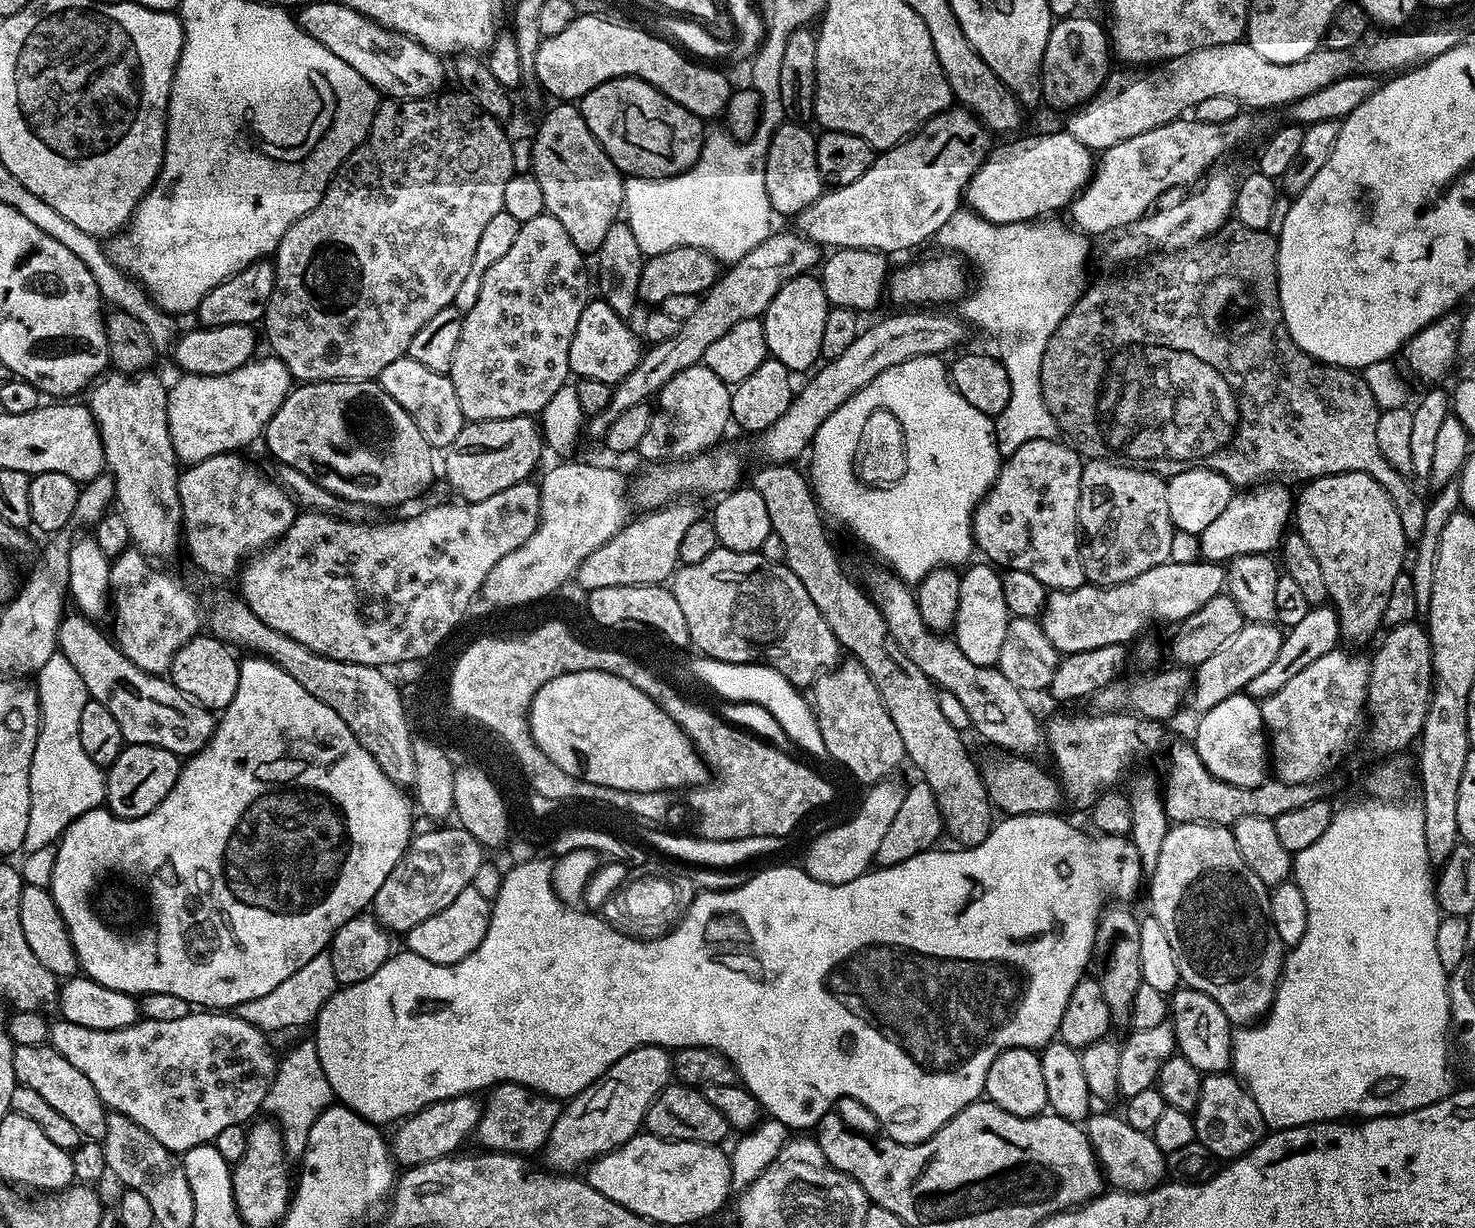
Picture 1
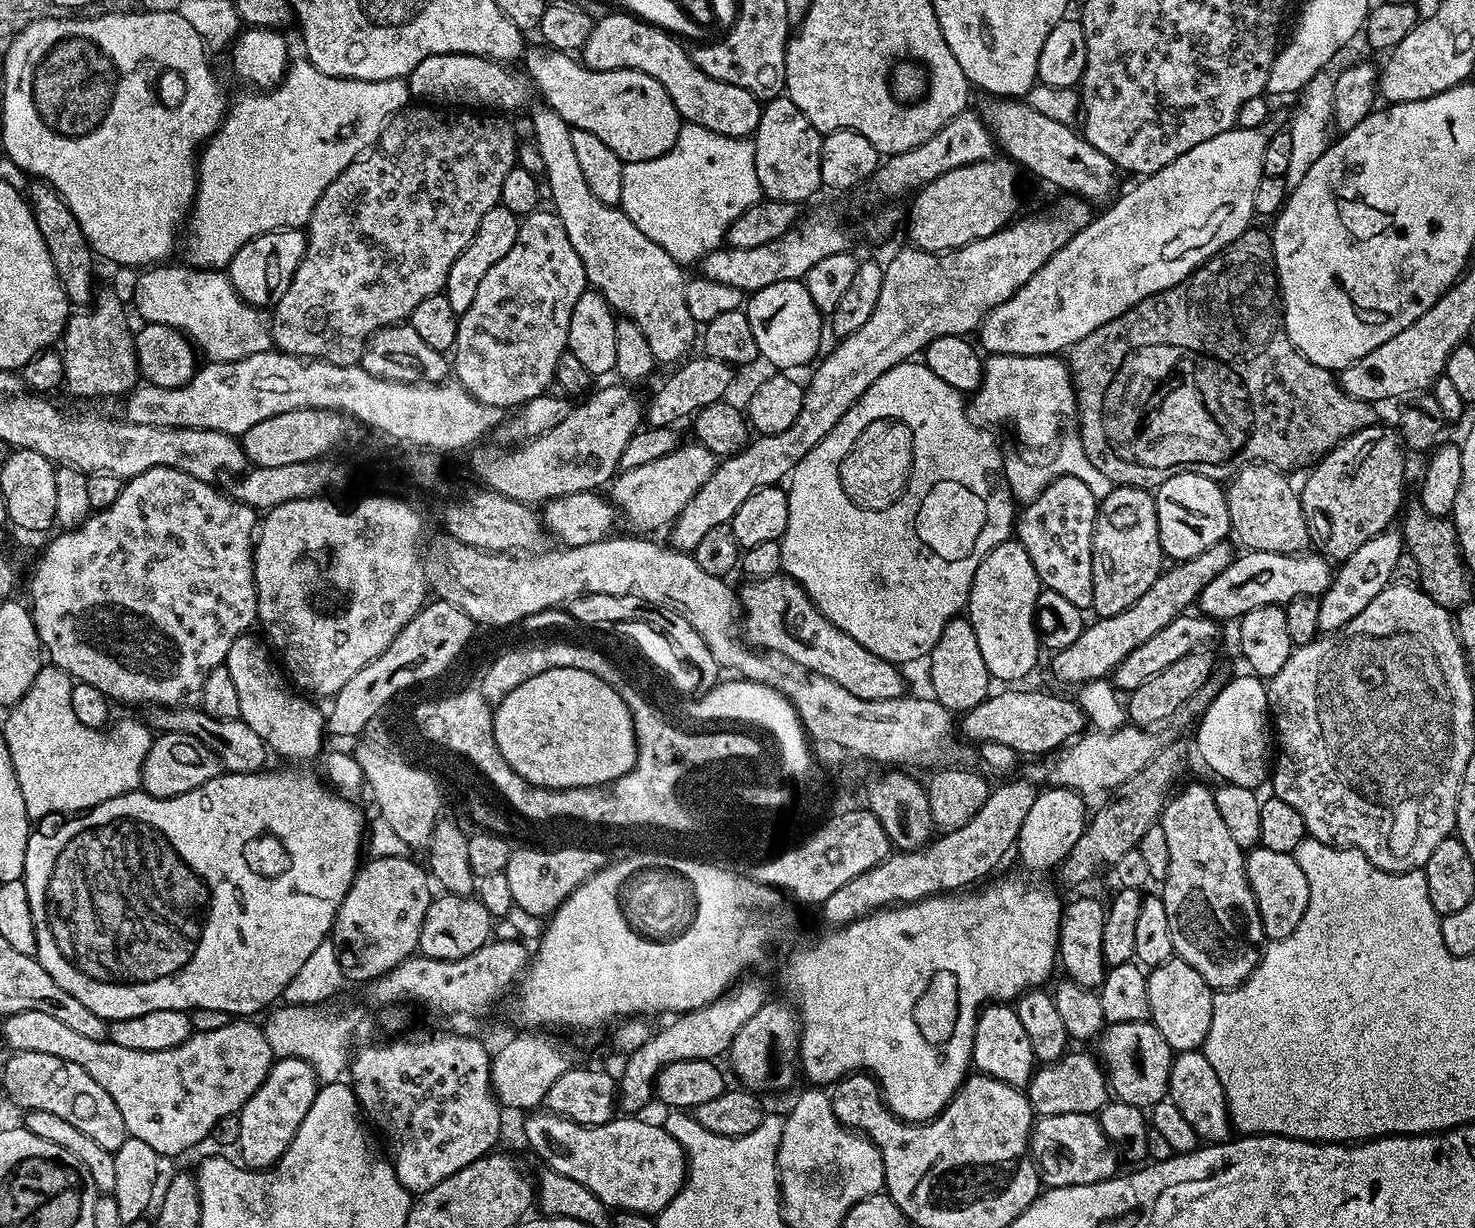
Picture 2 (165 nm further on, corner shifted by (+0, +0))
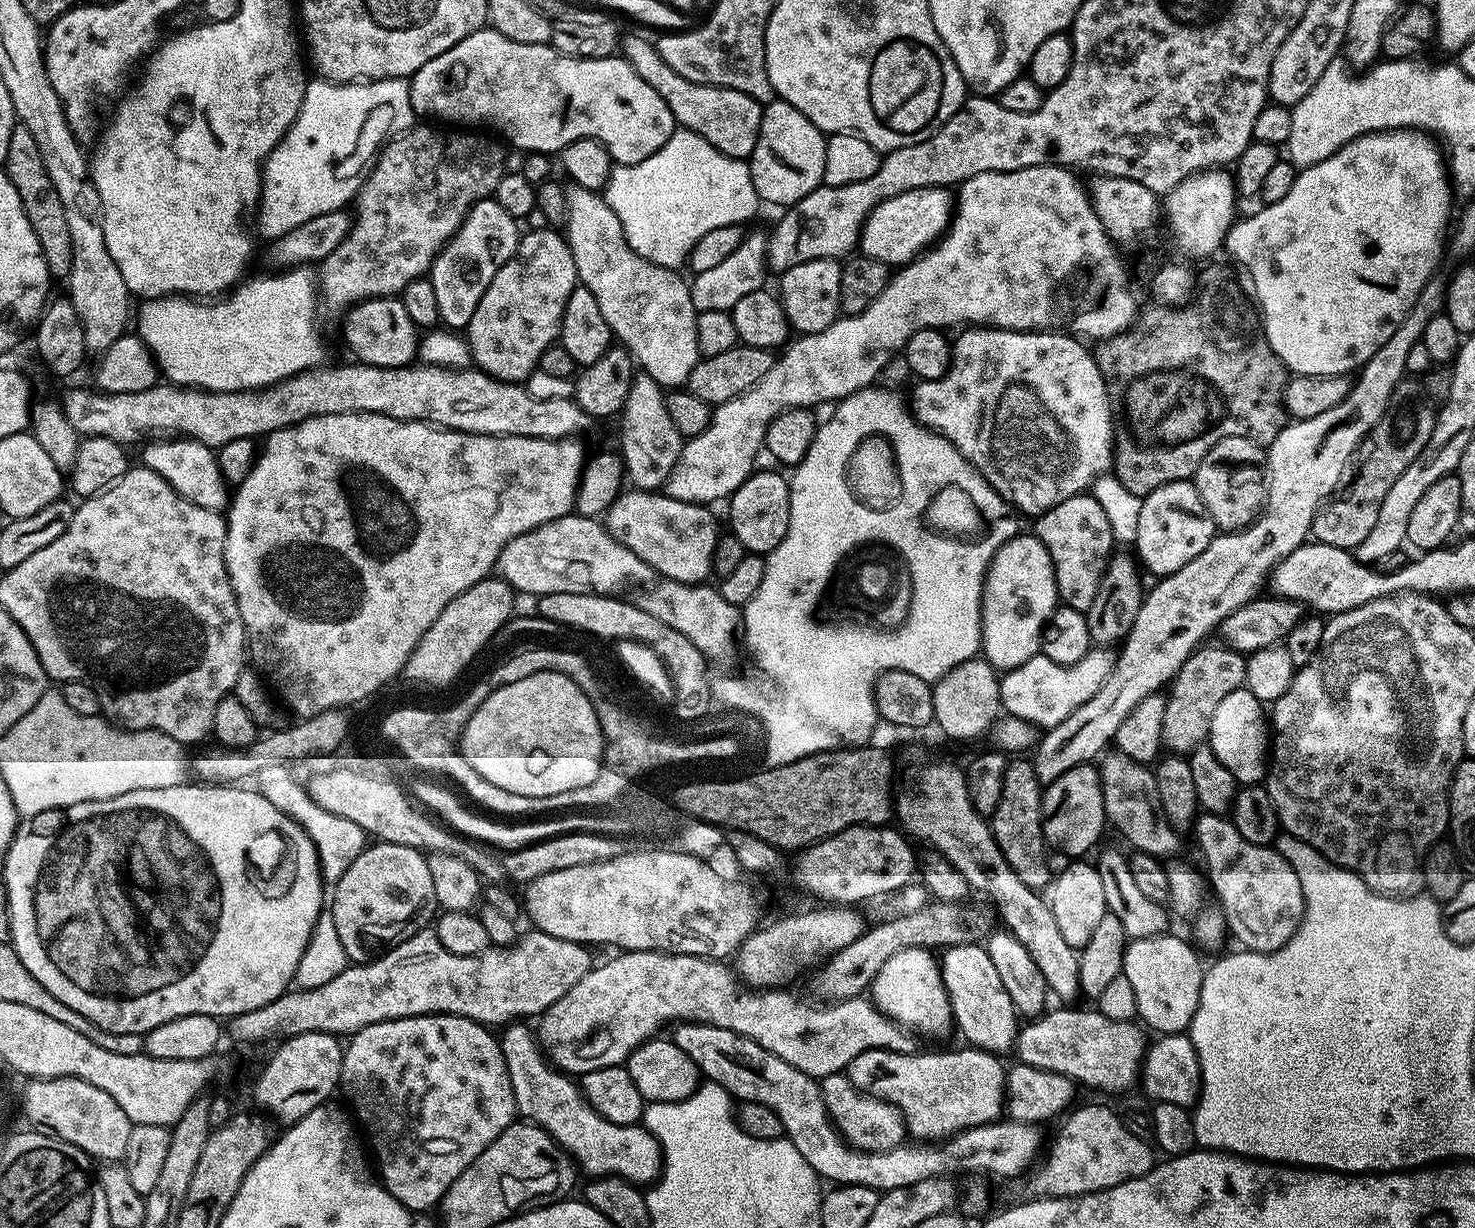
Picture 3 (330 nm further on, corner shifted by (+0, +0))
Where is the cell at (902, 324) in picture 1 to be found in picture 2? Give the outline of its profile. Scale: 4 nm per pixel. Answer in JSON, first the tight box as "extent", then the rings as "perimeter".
{"extent":[978,128,1268,356],"perimeter":[[[1231,128],[1214,138],[1206,138],[1194,150],[1186,150],[1170,166],[1162,166],[1162,170],[1143,177],[1125,196],[1117,195],[1111,201],[1112,208],[1101,216],[1100,213],[1093,215],[1092,221],[1054,253],[1030,282],[1006,298],[1002,306],[994,306],[994,310],[984,315],[978,329],[979,347],[985,353],[998,356],[1060,354],[1147,296],[1183,282],[1194,269],[1234,242],[1253,223],[1254,190],[1258,190],[1258,182],[1264,177],[1262,154],[1268,138],[1264,128]]]}

